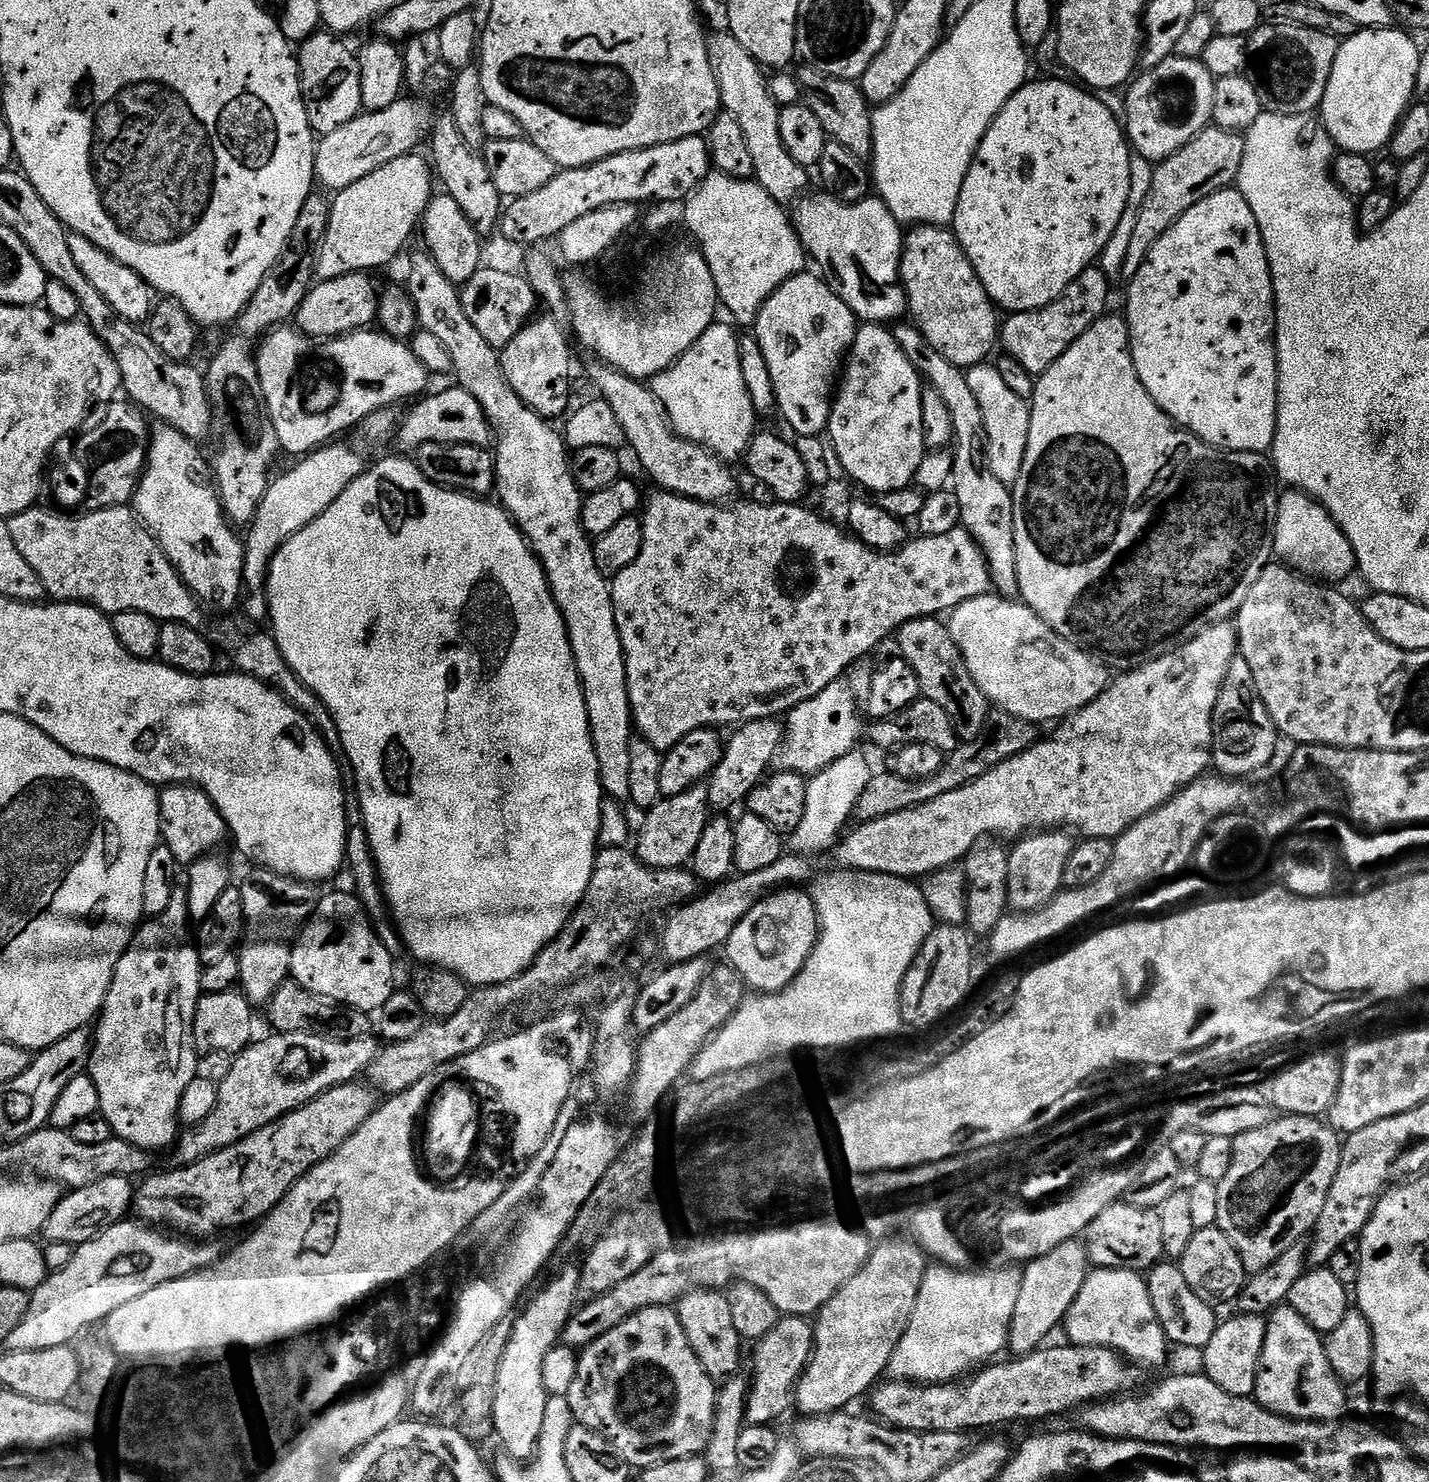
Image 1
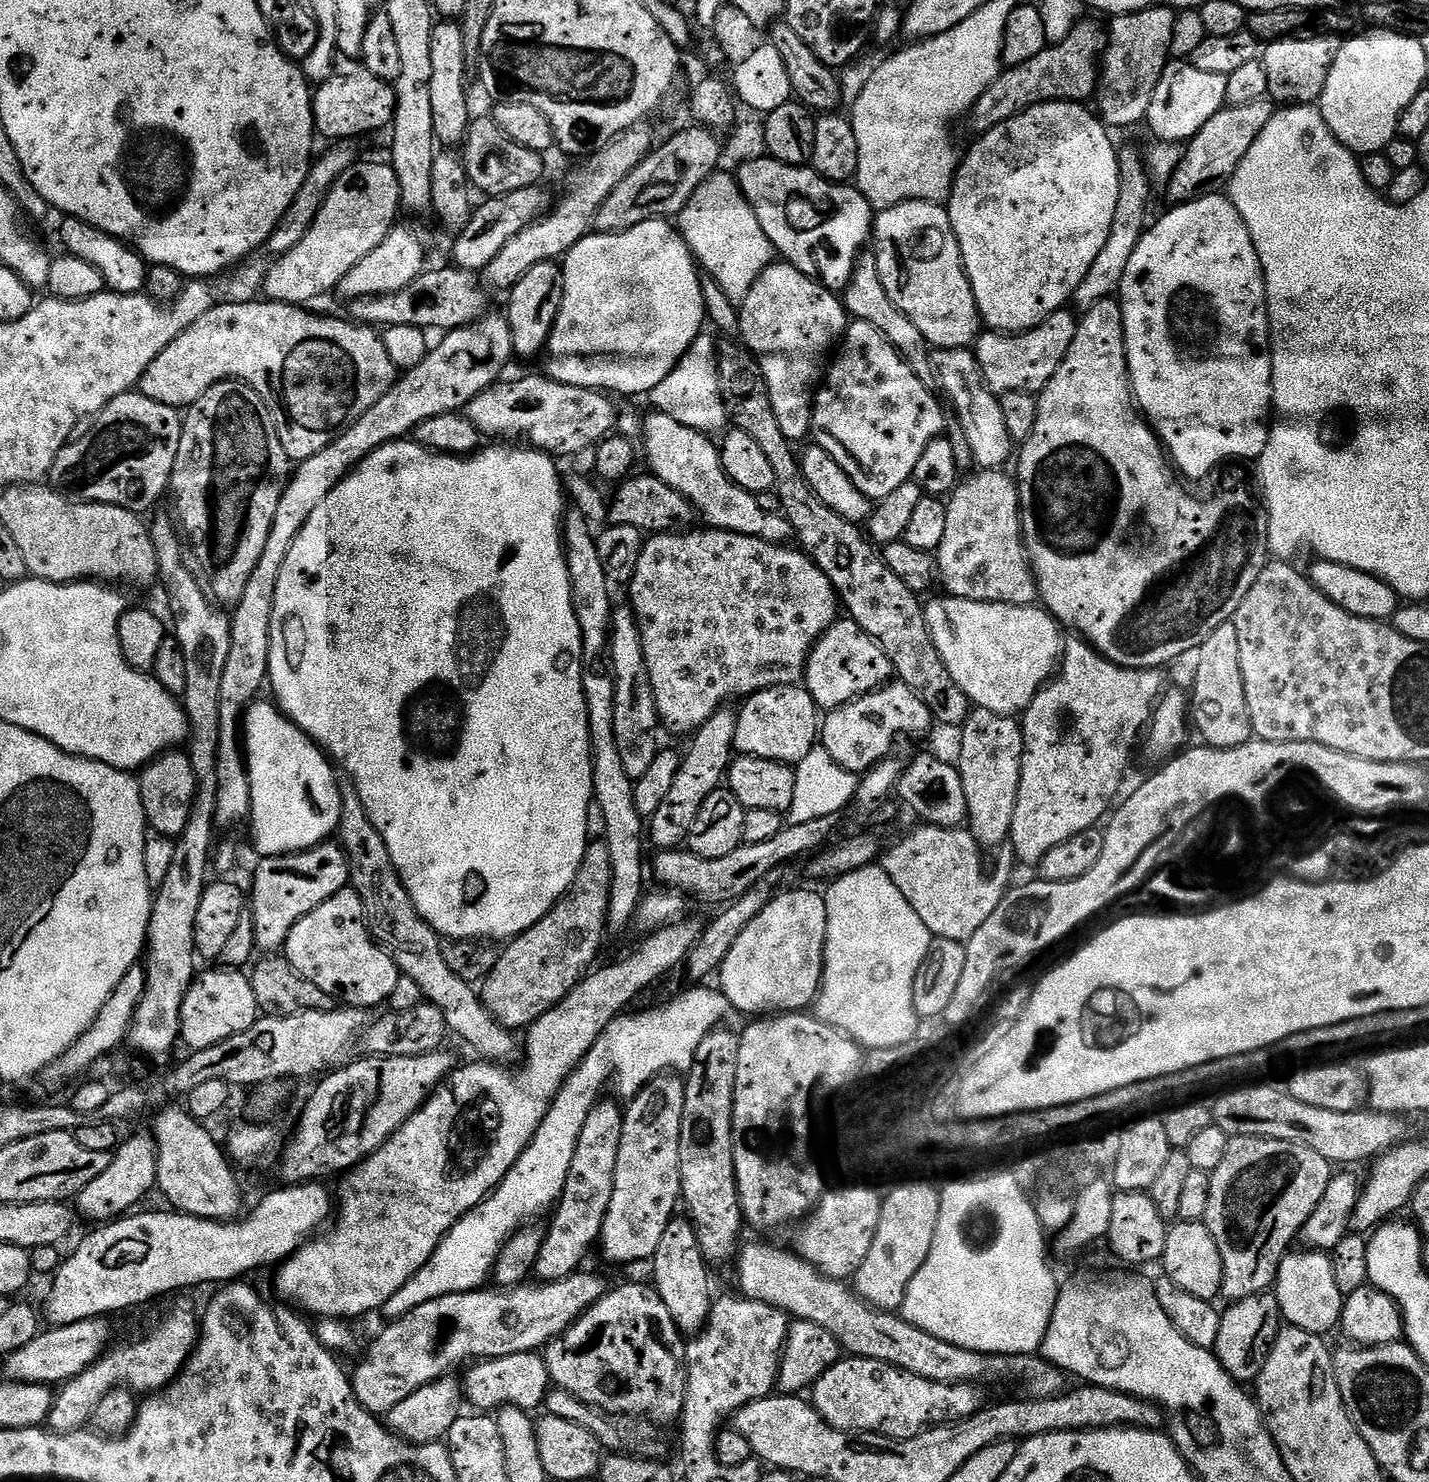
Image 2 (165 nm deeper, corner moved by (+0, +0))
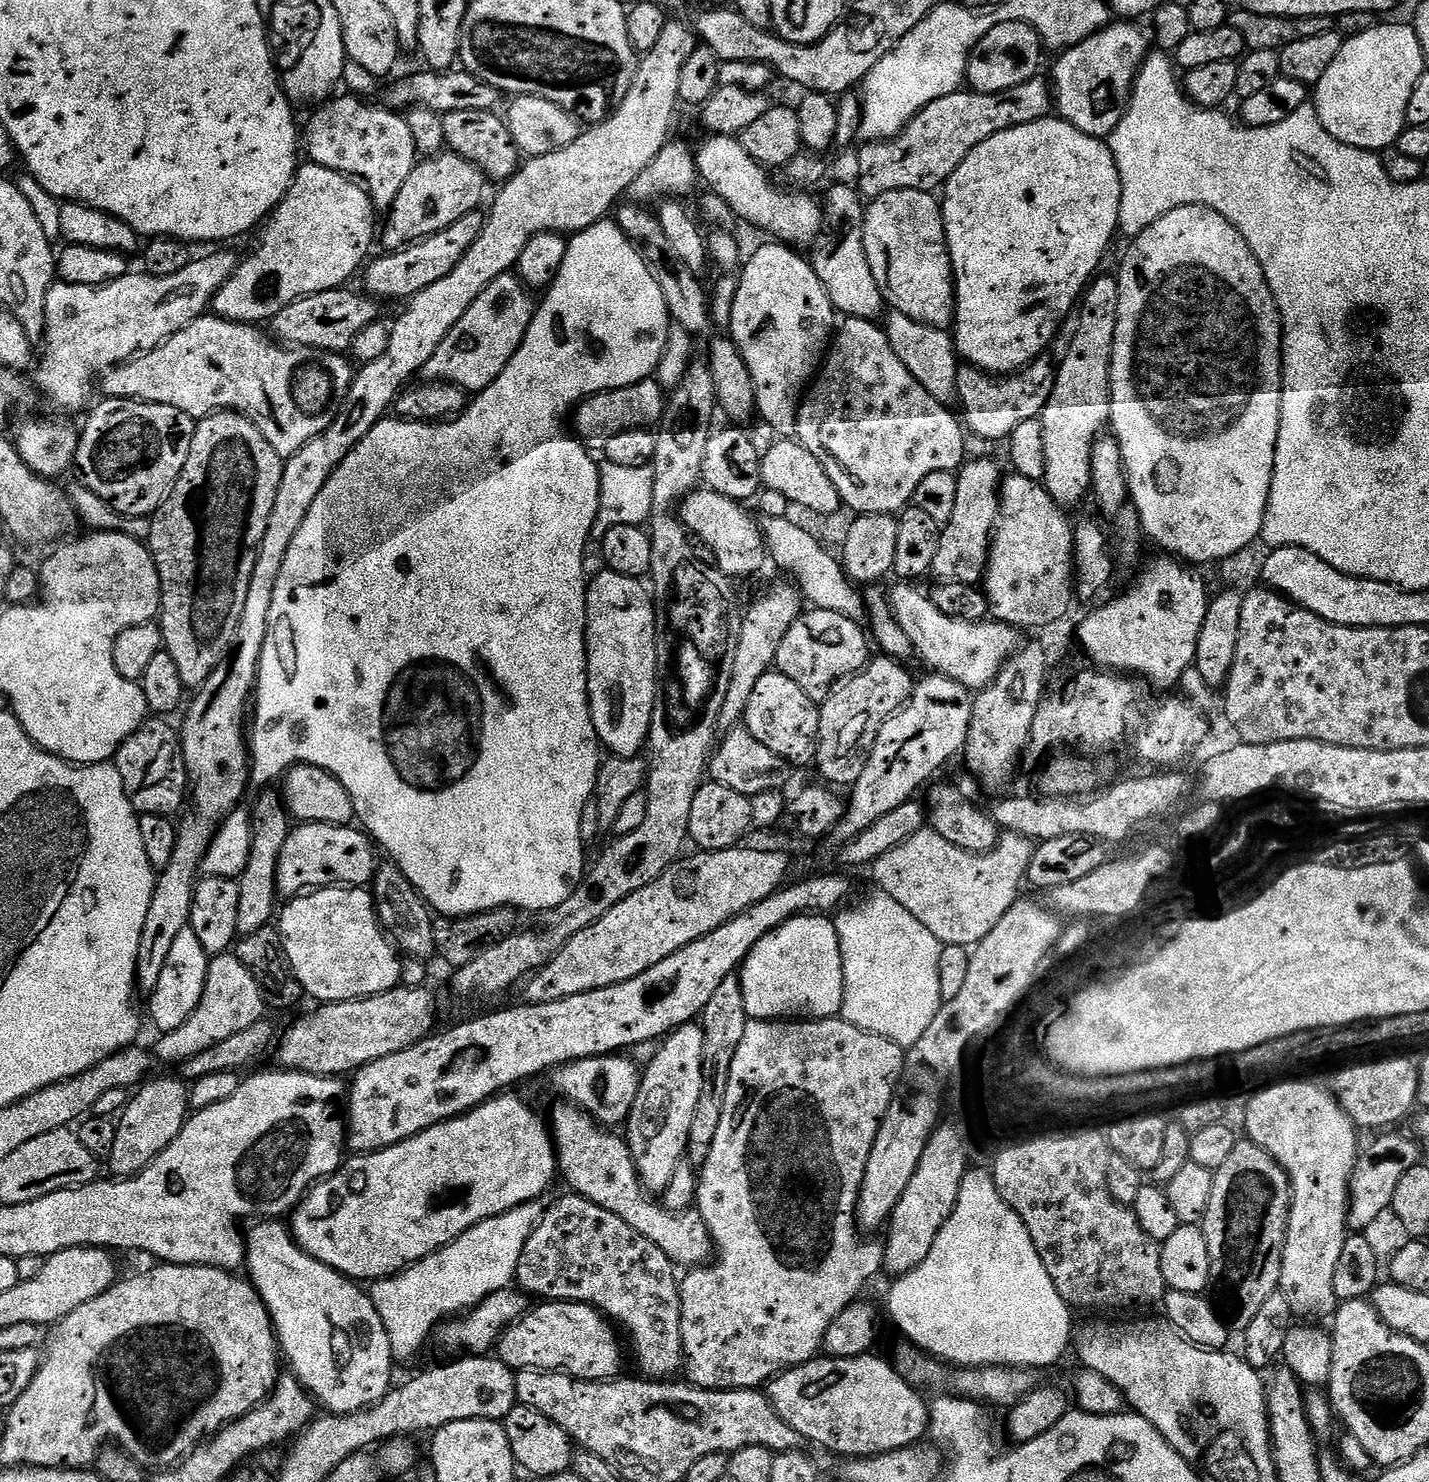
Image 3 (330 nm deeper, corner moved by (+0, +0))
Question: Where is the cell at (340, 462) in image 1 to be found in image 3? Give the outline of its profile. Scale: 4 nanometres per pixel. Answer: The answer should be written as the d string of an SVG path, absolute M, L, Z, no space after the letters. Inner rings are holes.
M512 272L502 274L486 286L482 294L458 318L454 330L442 338L438 350L434 350L434 358L426 362L422 376L428 382L447 382L457 384L469 394L481 392L490 382L494 382L504 373L510 358L518 350L526 330L530 326L537 305L532 304L533 293L528 285L520 281L519 276Z

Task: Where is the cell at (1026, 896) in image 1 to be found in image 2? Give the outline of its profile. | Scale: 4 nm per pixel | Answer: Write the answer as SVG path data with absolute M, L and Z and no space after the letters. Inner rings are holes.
M1071 639L1063 641L1058 671L1022 713L1024 753L1010 848L1019 863L1021 860L1032 866L1039 865L1043 856L1054 850L1058 842L1066 842L1066 838L1074 838L1074 834L1082 834L1082 830L1097 827L1101 823L1099 820L1103 821L1109 815L1121 795L1120 783L1132 764L1136 743L1139 740L1141 743L1166 691L1163 671L1123 668L1107 660L1087 640Z

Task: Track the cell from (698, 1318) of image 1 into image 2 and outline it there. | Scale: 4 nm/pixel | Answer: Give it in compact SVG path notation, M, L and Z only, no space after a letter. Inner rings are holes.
M674 1218L666 1226L662 1242L658 1242L651 1257L652 1276L656 1279L656 1293L662 1298L662 1302L666 1302L666 1310L670 1310L670 1318L674 1318L680 1335L691 1338L697 1336L708 1325L714 1295L712 1296L712 1284L708 1281L710 1268L700 1249L696 1228L692 1225L691 1219L683 1219Z

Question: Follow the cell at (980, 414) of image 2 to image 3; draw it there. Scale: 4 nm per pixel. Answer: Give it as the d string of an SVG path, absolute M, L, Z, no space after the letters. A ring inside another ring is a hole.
M895 310L887 313L887 320L888 341L894 354L902 358L902 366L906 366L906 370L910 370L910 374L914 374L914 378L918 378L922 386L926 386L928 393L938 403L945 406L951 405L951 400L953 403L957 399L956 379L958 370L962 366L962 361L956 351L953 333L942 328L926 326L922 322L914 322L906 314Z

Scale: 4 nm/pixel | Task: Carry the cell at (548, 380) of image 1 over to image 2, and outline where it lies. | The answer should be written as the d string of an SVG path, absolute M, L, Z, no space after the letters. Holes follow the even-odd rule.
M547 260L538 262L538 266L530 266L522 278L507 293L508 309L506 315L510 326L512 351L519 356L536 356L545 351L548 336L552 332L554 322L558 318L558 310L562 306L564 293L564 269L559 263Z

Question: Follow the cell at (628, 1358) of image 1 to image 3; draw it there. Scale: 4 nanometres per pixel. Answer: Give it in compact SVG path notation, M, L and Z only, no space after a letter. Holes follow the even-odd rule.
M565 1300L537 1304L540 1305L525 1312L521 1320L511 1324L500 1335L498 1358L507 1368L565 1372L575 1380L614 1380L623 1373L620 1371L624 1368L626 1348L617 1329L604 1313L588 1304Z

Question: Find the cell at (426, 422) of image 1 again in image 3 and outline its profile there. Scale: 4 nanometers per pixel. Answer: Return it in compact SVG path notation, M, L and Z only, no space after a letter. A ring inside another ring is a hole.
M655 378L639 380L638 383L625 388L615 388L609 392L596 392L594 395L589 396L587 400L581 402L574 413L574 421L576 420L574 432L585 448L602 450L606 446L606 442L610 442L610 438L615 438L617 434L622 434L626 430L634 430L635 428L651 429L653 426L659 425L664 418L665 407L666 389L661 386L659 380Z

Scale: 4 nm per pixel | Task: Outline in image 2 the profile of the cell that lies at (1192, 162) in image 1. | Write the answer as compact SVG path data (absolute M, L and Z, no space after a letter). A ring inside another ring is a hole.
M1268 98L1249 102L1247 106L1221 108L1218 114L1214 114L1214 118L1210 118L1210 122L1206 122L1206 126L1202 126L1202 130L1198 130L1198 134L1194 134L1192 140L1187 141L1180 160L1172 169L1172 176L1166 181L1167 203L1175 206L1196 200L1200 196L1219 193L1231 181L1242 158L1250 154L1250 146L1254 146L1264 134L1276 111L1277 105Z

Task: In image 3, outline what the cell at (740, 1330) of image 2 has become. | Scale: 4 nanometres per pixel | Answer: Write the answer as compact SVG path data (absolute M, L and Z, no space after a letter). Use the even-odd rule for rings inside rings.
M833 1018L830 1020L801 1020L799 1022L785 1022L783 1020L753 1020L749 1019L746 1026L746 1034L742 1034L742 1043L738 1045L737 1052L734 1053L734 1062L730 1066L730 1082L726 1082L726 1106L722 1106L722 1122L718 1122L718 1134L714 1134L714 1146L710 1146L710 1154L704 1159L704 1163L699 1165L698 1175L700 1185L696 1195L695 1211L700 1213L700 1219L706 1222L706 1226L712 1235L712 1242L715 1248L714 1259L707 1266L697 1266L687 1273L688 1277L680 1280L680 1305L682 1306L682 1346L684 1347L684 1362L682 1372L687 1383L697 1388L731 1388L741 1382L756 1382L752 1380L764 1380L771 1382L776 1377L790 1368L797 1368L806 1362L817 1359L821 1355L826 1338L826 1330L830 1330L830 1322L842 1314L857 1299L856 1296L864 1287L868 1280L872 1280L876 1275L881 1275L884 1267L884 1246L876 1238L865 1238L856 1223L856 1206L860 1202L860 1191L864 1185L864 1175L866 1174L866 1162L870 1162L870 1150L874 1150L874 1138L878 1138L878 1130L882 1118L886 1118L886 1110L890 1106L893 1096L896 1095L896 1088L900 1084L900 1075L904 1069L905 1049L899 1048L890 1038L882 1038L873 1032L862 1030L854 1026L849 1020L843 1018Z

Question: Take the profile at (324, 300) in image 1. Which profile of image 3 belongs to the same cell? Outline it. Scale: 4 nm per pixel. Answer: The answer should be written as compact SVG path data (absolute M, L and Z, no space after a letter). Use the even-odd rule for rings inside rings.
M445 150L421 159L410 178L406 178L392 207L387 209L388 221L382 224L383 247L388 250L407 248L417 240L446 230L446 226L458 222L458 218L477 211L484 200L484 184L484 171L457 152Z

